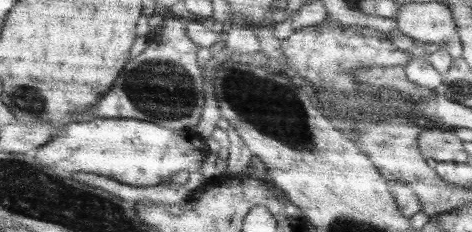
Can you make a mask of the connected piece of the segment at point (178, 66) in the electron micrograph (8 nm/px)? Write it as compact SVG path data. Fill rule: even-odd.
M169 17L163 31L155 37L149 37L147 49L125 65L115 89L107 93L97 109L81 113L79 119L89 121L91 117L131 117L175 131L191 131L201 121L199 113L203 113L201 105L205 105L201 103L201 71L195 61L195 51L195 41L187 33L187 21Z

